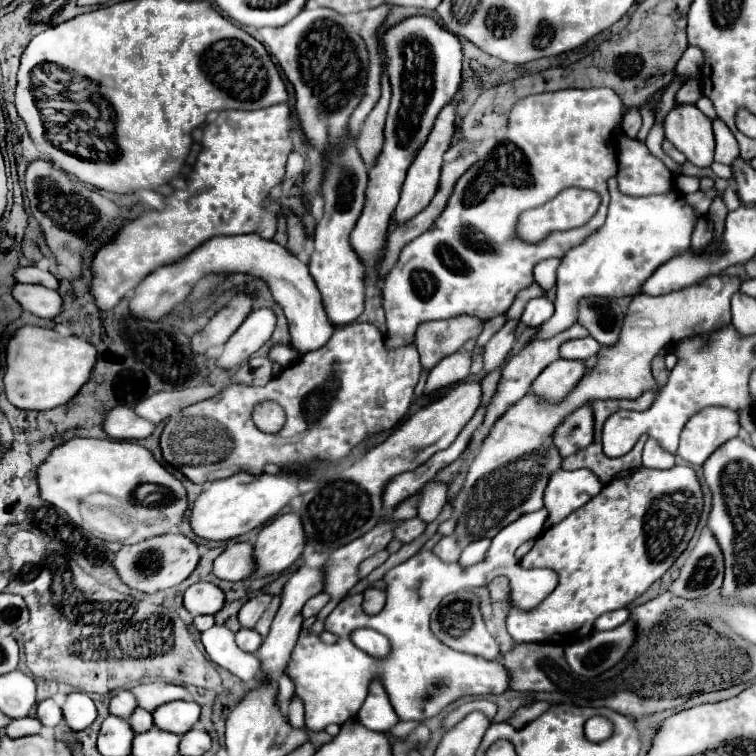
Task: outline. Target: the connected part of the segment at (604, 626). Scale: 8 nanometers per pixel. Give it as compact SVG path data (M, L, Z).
M622 608L622 610L614 610L614 612L602 614L602 616L594 622L594 628L596 628L596 630L612 630L612 628L618 628L620 624L624 624L626 620L628 620L628 610Z

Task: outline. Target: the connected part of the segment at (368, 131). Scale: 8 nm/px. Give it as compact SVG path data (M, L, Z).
M382 76L382 96L378 100L378 104L374 106L374 110L370 112L370 116L366 118L364 126L362 126L362 134L356 140L356 146L364 158L366 164L374 162L376 156L382 150L384 144L384 120L386 120L386 112L388 112L388 104L390 104L390 82L388 76Z

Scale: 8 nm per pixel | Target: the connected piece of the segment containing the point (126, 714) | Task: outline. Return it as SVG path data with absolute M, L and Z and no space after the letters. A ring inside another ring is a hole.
M120 690L110 702L110 714L120 718L130 718L136 708L138 708L138 702L134 700L134 694L130 690Z

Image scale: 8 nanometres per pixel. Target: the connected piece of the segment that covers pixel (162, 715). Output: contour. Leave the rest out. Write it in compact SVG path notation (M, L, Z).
M168 702L152 712L154 724L160 730L172 734L186 734L200 718L200 706L196 702Z

